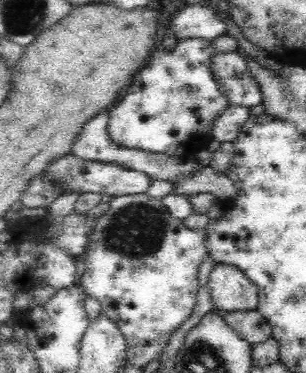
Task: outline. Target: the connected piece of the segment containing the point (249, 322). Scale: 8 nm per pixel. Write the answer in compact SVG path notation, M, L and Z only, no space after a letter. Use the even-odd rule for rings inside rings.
M216 308L213 312L250 344L255 345L272 337L271 326L258 310L226 312Z

